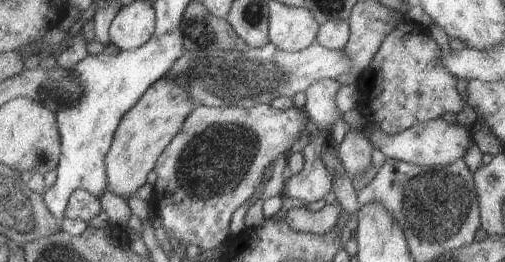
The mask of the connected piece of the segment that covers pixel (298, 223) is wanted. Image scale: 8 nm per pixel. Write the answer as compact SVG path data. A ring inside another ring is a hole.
M334 200L334 202L330 204L324 204L323 207L317 211L306 210L306 208L290 208L290 210L286 212L284 220L286 220L286 224L289 224L292 227L292 230L295 230L296 232L320 235L335 227L340 211L341 206L338 204L338 200Z

